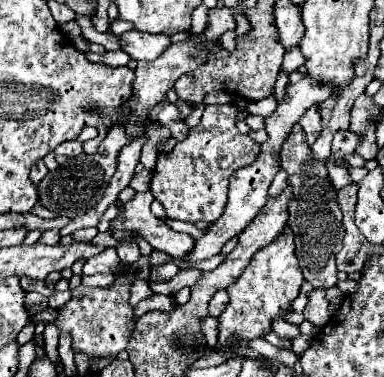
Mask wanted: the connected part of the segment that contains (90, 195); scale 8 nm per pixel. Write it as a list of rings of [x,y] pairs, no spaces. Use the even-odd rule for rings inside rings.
[[[117,124],[117,126],[113,126],[109,130],[107,138],[99,144],[95,154],[91,154],[91,156],[89,154],[81,154],[79,158],[69,158],[57,170],[47,172],[47,176],[43,178],[41,188],[39,188],[41,206],[45,206],[47,210],[51,210],[51,212],[55,212],[59,216],[67,216],[67,218],[75,218],[75,216],[87,212],[89,208],[93,208],[101,200],[111,176],[117,170],[117,154],[119,154],[119,150],[123,146],[127,146],[129,142],[131,140],[127,138],[125,128],[121,128],[121,124]]]

